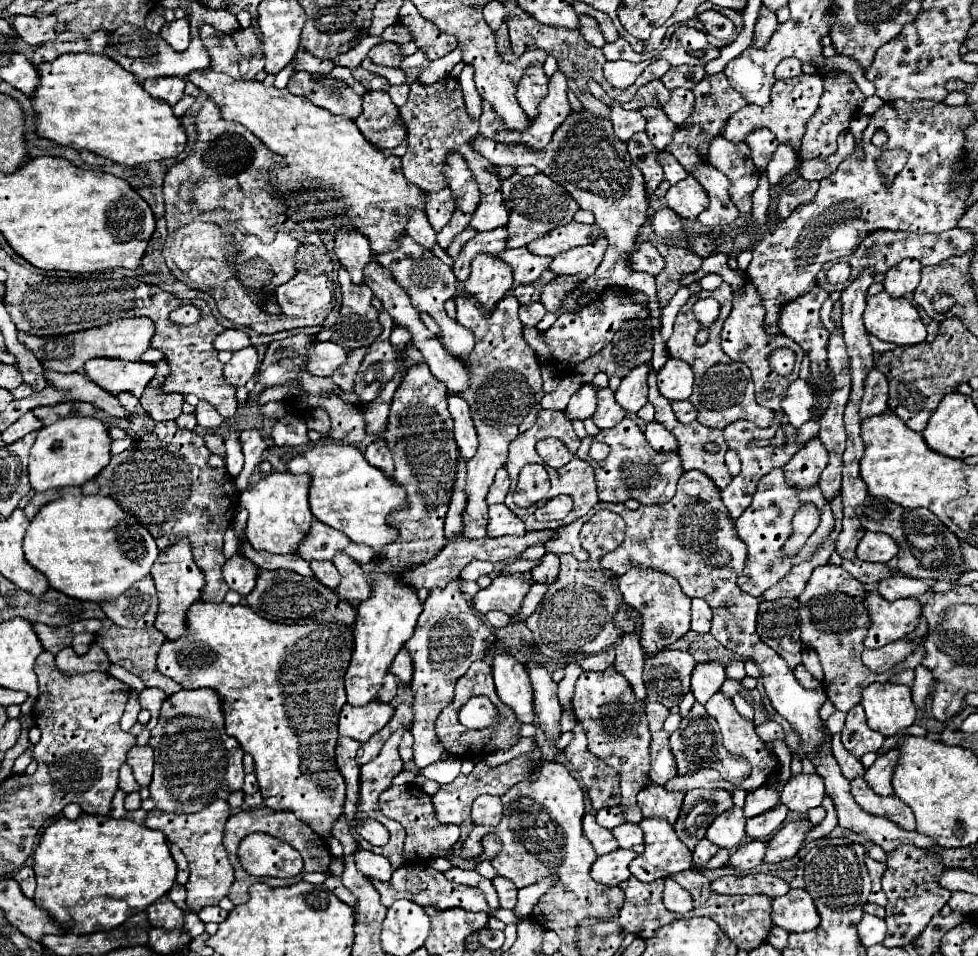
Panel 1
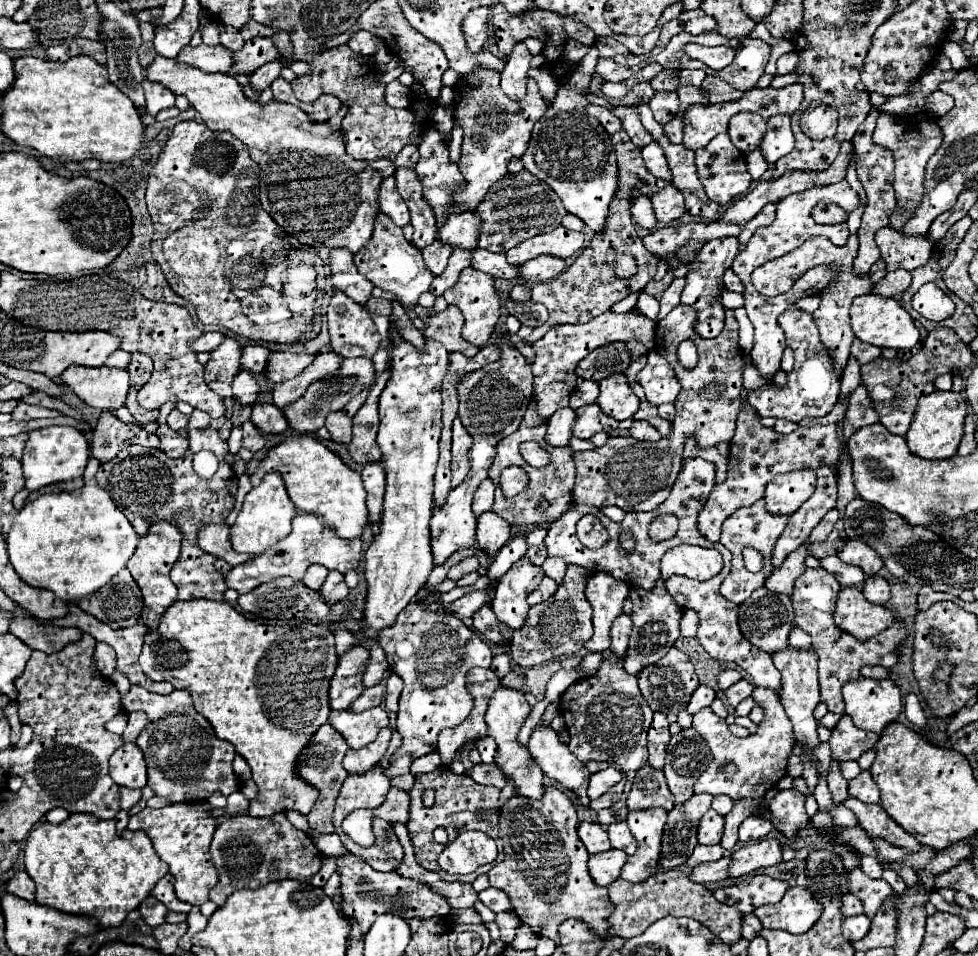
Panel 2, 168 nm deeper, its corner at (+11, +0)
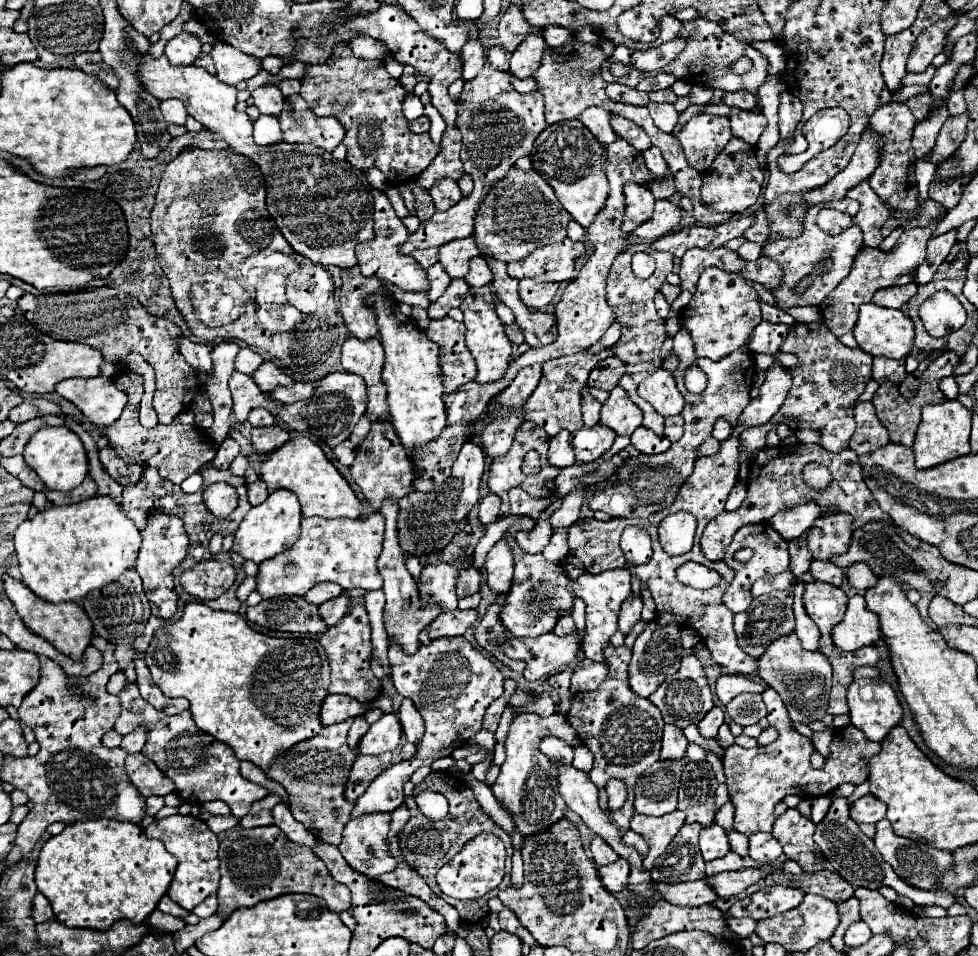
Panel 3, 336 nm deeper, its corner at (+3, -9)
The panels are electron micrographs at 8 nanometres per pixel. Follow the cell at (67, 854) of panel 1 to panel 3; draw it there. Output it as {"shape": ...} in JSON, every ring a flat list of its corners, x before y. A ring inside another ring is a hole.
{"shape":[[99,819,99,821,77,821,67,825,63,833,53,835,45,841,39,851,35,885,49,899,55,919,67,927,85,927,107,931,115,921,127,919,133,925,141,925,159,899,167,893,177,869,177,859,157,839,147,839,143,829,135,823]]}

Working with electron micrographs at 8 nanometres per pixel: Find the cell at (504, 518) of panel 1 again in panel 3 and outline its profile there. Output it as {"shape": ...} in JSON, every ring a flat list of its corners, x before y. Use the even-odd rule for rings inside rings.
{"shape":[[507,539,497,541,485,557,485,571,487,571,487,585,495,593,509,591,513,579,513,553]]}

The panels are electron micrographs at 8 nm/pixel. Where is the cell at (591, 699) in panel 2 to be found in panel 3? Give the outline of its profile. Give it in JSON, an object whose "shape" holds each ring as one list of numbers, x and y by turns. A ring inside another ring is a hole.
{"shape":[[605,647,605,659,611,665,607,681,595,689,595,691,585,691,585,693,575,693,571,711,567,715,567,721,573,725,577,731,579,739,583,745,589,747,589,751,595,757,593,769,589,771,591,781,603,789,609,779,621,779,629,787,629,799,627,803,611,813,611,821,619,825,619,829,627,829,629,821,633,817,633,787,637,777,651,767,659,759,659,749,661,749,661,735,663,735,663,717,653,707,653,703,645,697,639,697,633,693,629,687,629,659,631,651,627,647]]}

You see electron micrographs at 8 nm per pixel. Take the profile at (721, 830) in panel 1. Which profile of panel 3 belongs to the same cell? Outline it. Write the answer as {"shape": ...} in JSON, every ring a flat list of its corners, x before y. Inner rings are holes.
{"shape":[[711,823,709,827,701,829,699,837,699,849,705,861,725,857,729,853,729,841,727,841,727,831,721,829,717,823]]}

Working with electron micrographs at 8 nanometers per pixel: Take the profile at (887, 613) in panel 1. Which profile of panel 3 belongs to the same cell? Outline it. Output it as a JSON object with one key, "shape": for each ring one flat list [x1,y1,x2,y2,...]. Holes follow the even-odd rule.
{"shape":[[861,595,849,599,845,619,833,627,833,643,841,651,855,651,865,645,875,645,881,639,879,617,865,607]]}

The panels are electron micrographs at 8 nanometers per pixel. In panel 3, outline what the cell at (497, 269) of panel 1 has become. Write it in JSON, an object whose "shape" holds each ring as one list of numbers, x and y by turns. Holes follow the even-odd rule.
{"shape":[[491,285,485,287,471,287,469,295,465,297,465,303,461,303,459,307,465,315,463,323,467,327,467,349,471,351,471,355,477,361,477,381,479,383,489,383,489,381,497,381,503,377,507,363,511,359,511,341,505,335,503,323,495,313,495,295,491,291]]}

